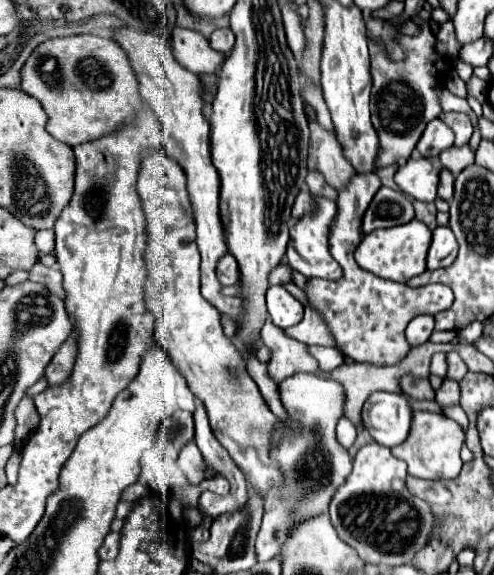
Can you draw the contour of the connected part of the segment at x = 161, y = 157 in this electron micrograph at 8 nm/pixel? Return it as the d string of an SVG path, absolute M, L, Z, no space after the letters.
M164 149L156 151L144 151L140 161L140 173L138 173L138 195L142 199L142 211L146 217L146 283L144 283L144 303L148 311L156 319L156 341L160 347L168 353L174 367L186 377L190 391L204 403L210 427L214 431L214 437L220 441L222 447L230 453L234 463L248 475L250 485L266 495L272 485L280 485L282 471L278 463L270 459L270 445L272 445L272 431L280 419L268 409L266 401L262 399L258 385L252 381L244 367L244 359L240 351L234 347L234 343L224 335L220 325L218 311L200 295L200 253L196 249L196 227L192 219L192 209L188 203L188 191L186 191L186 175L182 167L172 161Z

